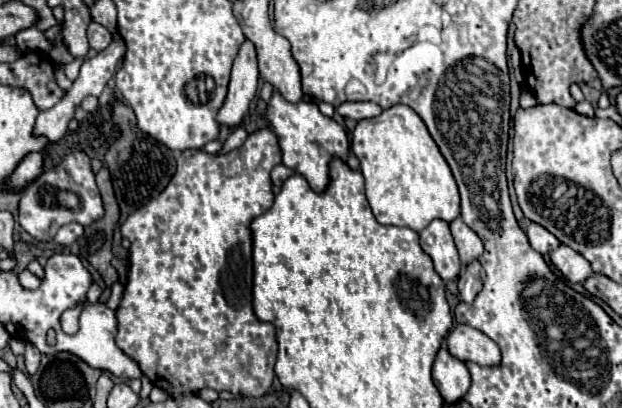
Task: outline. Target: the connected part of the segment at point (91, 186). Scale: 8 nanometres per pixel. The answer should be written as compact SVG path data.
M71 153L51 171L45 171L33 185L29 185L19 203L19 223L21 227L37 239L51 239L67 223L91 225L103 217L103 203L99 189L95 185L95 175L89 167L91 159L87 153Z

